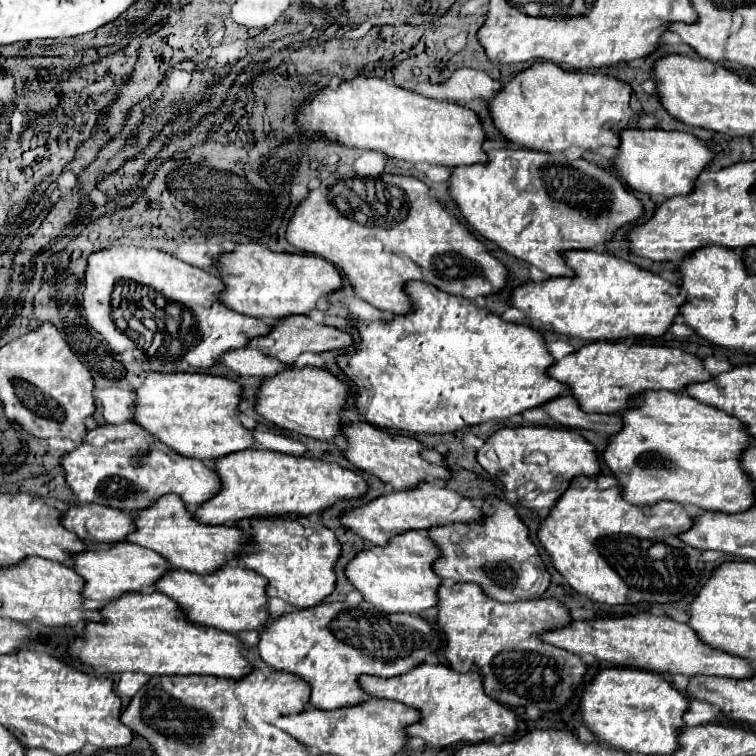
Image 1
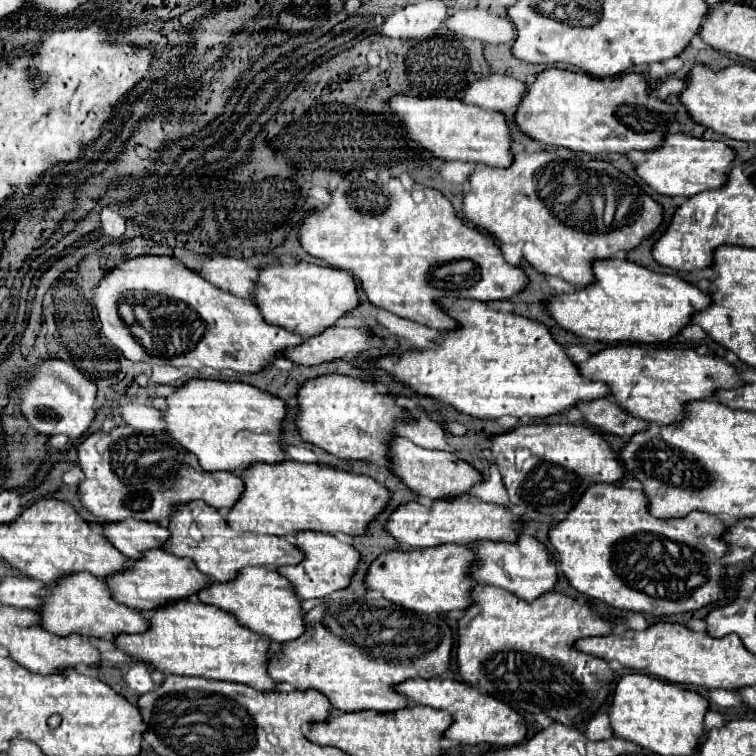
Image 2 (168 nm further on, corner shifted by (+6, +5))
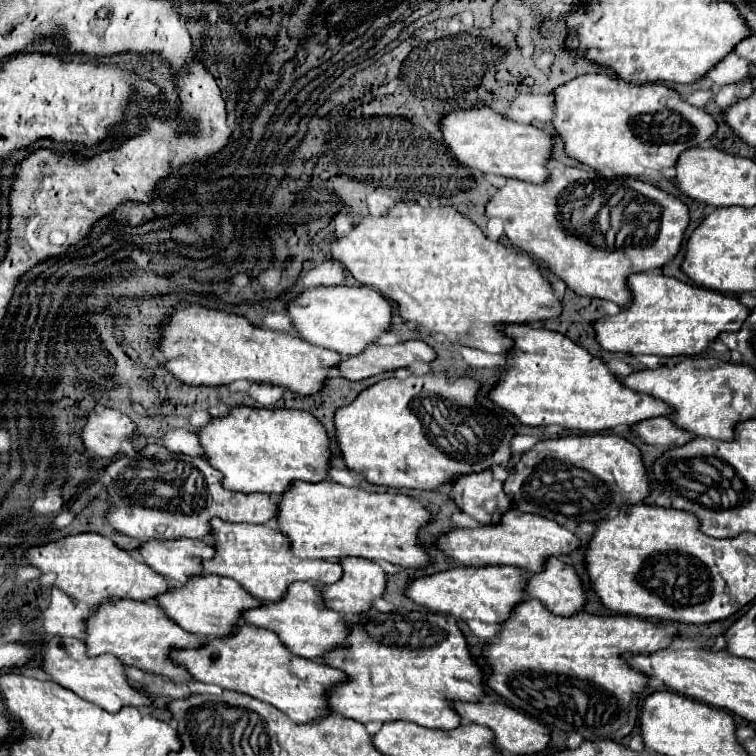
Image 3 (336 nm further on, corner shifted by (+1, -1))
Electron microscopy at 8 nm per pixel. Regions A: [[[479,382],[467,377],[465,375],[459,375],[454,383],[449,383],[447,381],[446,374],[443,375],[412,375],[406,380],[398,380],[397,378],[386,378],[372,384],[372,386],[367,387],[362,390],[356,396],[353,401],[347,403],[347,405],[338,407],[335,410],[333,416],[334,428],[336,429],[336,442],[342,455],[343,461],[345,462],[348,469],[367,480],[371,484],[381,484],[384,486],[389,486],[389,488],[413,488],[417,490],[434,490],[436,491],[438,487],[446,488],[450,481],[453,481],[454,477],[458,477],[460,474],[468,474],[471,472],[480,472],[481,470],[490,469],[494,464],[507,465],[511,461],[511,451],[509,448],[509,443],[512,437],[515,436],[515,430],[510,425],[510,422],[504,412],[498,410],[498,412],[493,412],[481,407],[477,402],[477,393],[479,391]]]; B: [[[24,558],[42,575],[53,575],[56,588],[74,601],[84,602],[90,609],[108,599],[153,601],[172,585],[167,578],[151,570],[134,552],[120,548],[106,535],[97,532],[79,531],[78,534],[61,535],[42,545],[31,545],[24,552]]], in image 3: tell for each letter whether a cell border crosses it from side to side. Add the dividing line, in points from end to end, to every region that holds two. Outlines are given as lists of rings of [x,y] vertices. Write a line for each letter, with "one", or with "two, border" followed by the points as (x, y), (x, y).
A: one
B: one

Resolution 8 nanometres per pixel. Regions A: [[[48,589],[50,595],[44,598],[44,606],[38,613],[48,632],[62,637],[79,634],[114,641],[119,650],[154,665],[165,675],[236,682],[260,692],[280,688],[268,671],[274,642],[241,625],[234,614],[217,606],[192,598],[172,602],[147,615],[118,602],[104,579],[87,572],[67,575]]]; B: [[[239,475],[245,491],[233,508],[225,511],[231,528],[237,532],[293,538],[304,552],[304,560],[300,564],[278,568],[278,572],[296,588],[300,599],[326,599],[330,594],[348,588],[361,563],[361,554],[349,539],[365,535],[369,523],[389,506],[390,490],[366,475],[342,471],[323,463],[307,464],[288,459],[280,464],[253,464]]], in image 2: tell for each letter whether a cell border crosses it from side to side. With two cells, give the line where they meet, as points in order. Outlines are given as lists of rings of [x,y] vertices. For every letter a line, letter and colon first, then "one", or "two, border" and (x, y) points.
A: two, border (148, 615), (149, 627), (145, 631), (118, 635), (113, 640)
B: two, border (293, 538), (300, 531), (311, 530), (330, 534), (336, 533), (348, 539)

